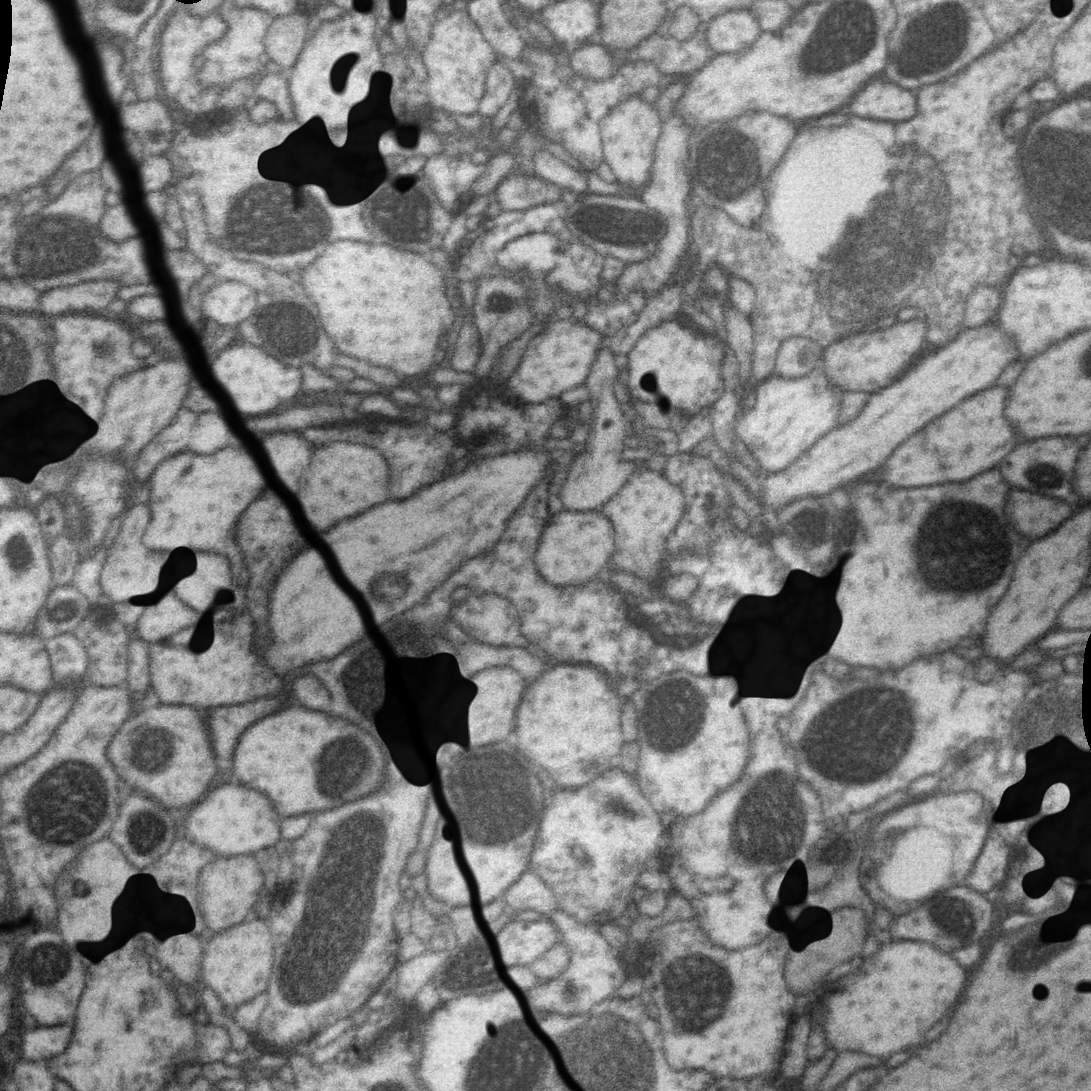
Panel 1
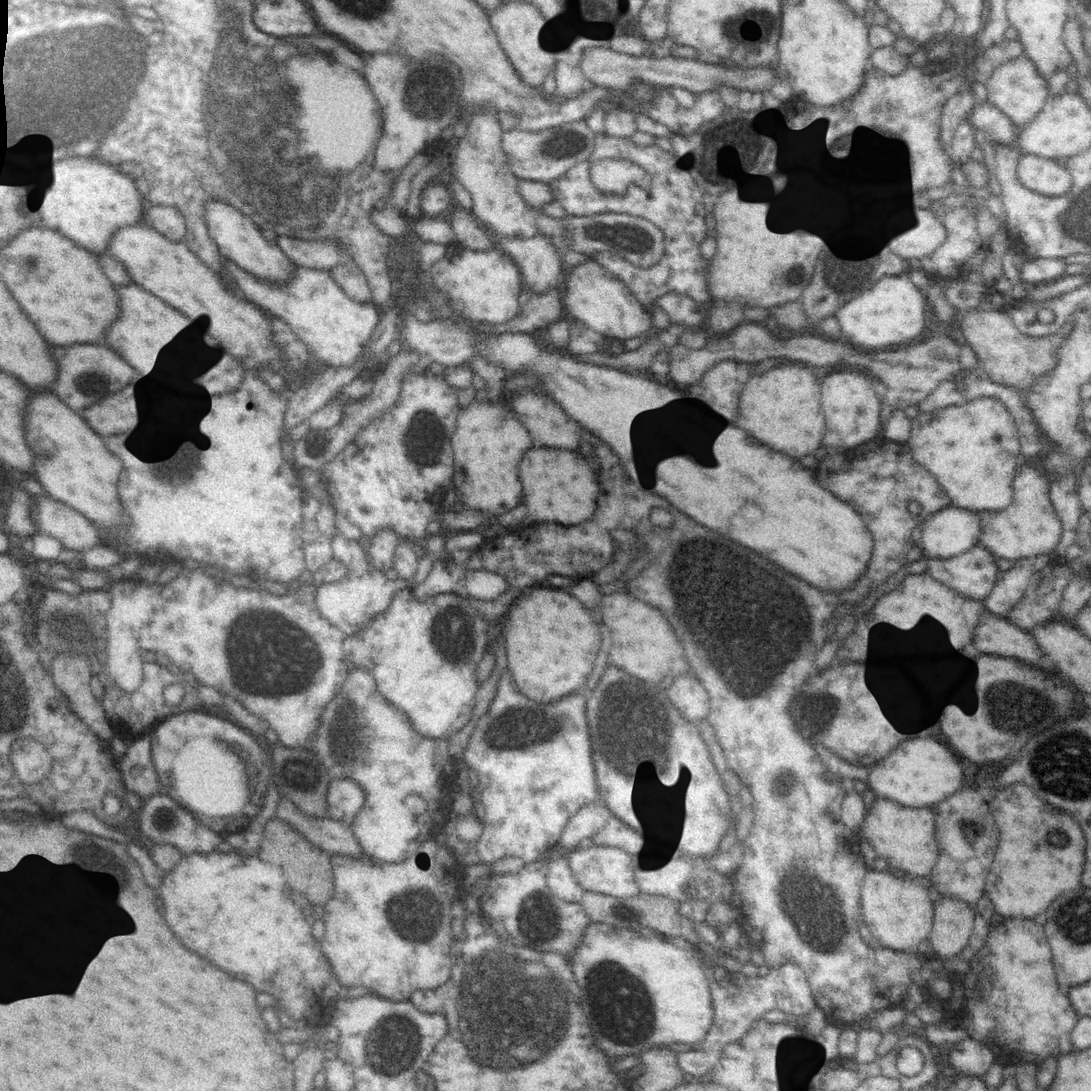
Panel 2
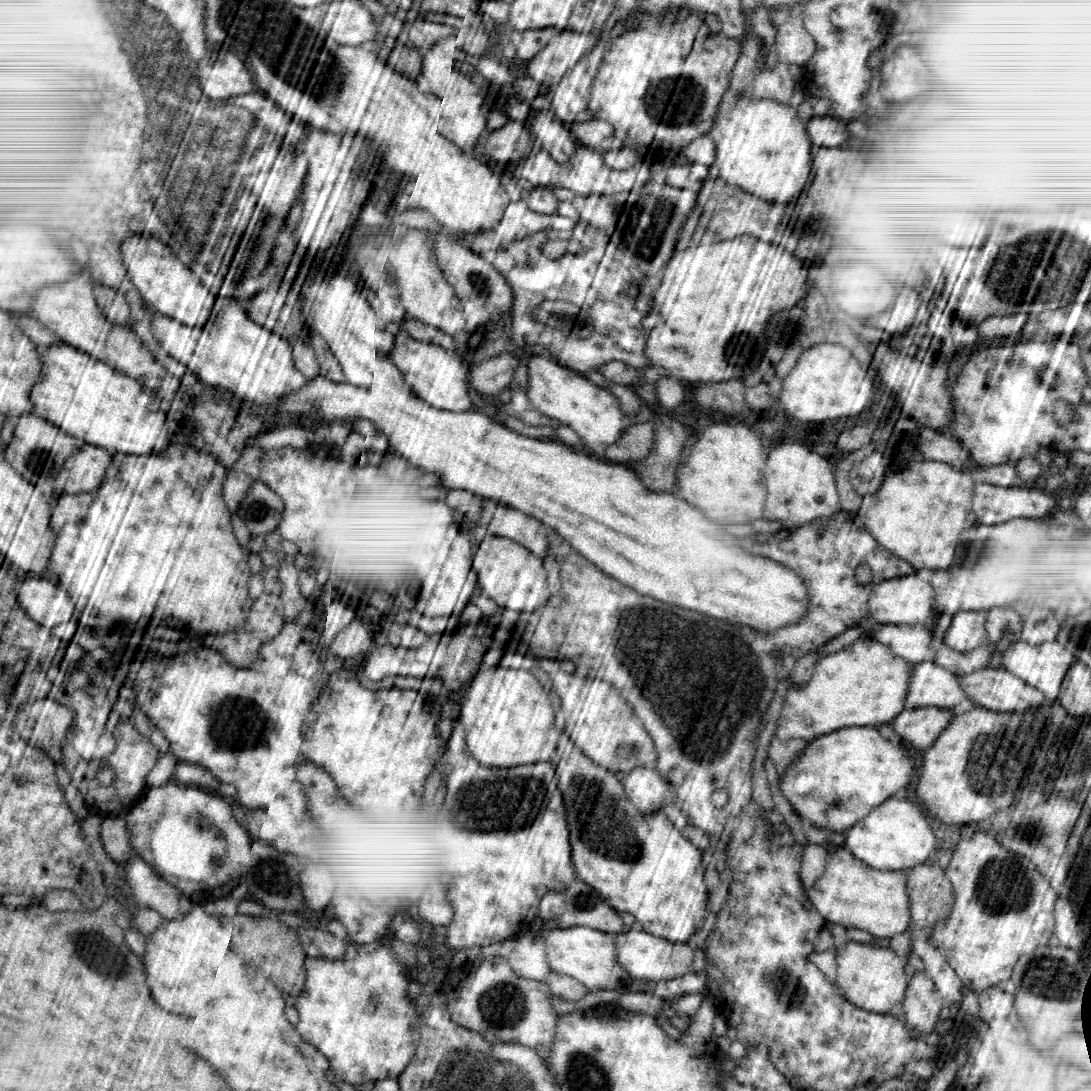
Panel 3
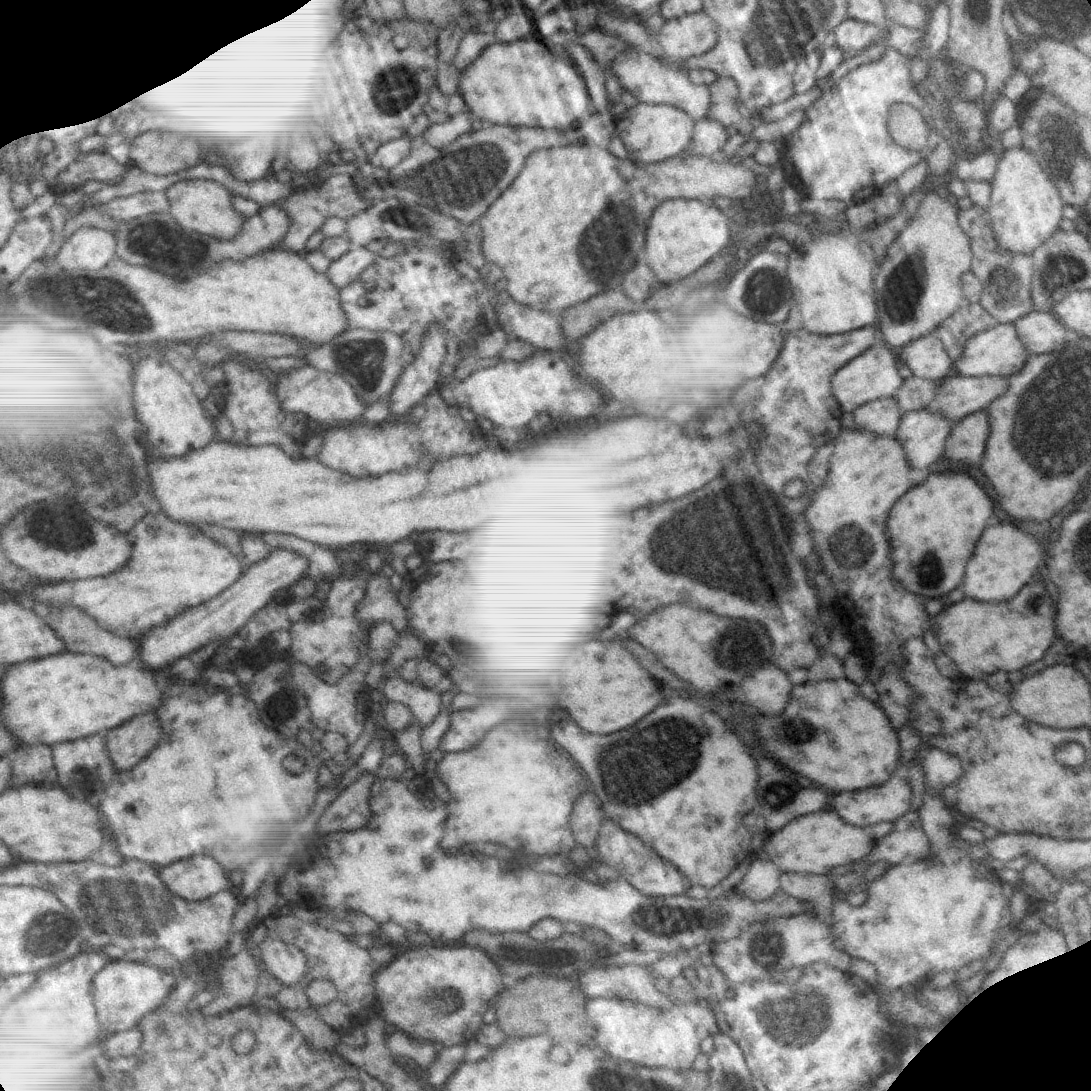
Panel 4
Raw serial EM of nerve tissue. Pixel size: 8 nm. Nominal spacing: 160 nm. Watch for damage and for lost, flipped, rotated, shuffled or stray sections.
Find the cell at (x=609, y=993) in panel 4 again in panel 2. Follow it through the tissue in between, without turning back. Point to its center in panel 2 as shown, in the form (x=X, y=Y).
(x=334, y=837)

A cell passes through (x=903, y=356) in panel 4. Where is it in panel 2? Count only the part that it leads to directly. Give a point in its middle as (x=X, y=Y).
(x=1012, y=583)

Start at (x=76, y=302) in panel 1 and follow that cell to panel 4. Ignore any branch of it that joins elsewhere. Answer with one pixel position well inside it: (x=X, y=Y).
(x=851, y=35)

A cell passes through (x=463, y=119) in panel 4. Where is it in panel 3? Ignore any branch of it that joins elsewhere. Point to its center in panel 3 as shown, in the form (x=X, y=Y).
(x=691, y=176)

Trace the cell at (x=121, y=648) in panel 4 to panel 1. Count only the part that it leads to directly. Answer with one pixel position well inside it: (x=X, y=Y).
(x=983, y=305)

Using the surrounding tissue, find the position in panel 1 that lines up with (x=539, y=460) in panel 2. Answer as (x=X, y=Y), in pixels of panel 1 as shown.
(x=592, y=534)

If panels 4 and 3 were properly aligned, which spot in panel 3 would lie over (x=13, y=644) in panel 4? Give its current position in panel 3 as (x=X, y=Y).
(x=55, y=311)

